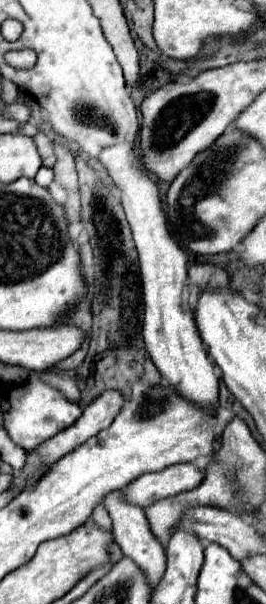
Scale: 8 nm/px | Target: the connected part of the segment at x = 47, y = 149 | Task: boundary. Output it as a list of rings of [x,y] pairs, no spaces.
[[[38,129],[38,133],[36,133],[34,141],[36,141],[38,153],[40,153],[40,157],[42,157],[42,163],[44,163],[46,167],[52,167],[54,161],[56,161],[56,157],[54,157],[54,143],[52,143],[52,141],[48,139],[48,135],[42,133],[40,129]]]

